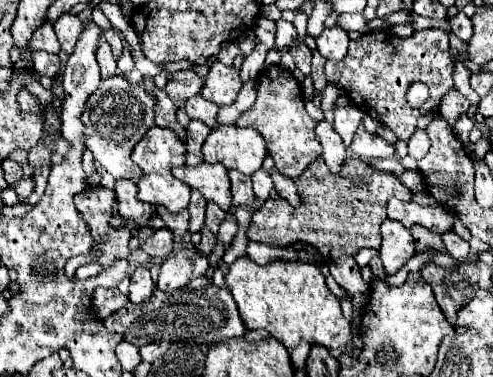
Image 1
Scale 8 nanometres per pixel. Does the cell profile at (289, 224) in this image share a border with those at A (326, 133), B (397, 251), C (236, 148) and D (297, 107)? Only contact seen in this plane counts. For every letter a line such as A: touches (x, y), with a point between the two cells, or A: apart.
A: touches (329, 167)
B: touches (380, 234)
C: apart
D: touches (308, 166)

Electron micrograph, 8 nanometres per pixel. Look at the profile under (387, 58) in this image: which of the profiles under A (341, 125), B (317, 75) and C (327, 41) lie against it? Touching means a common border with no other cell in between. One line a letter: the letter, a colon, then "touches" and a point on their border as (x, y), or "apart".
A: touches (360, 110)
B: touches (324, 72)
C: touches (343, 57)

